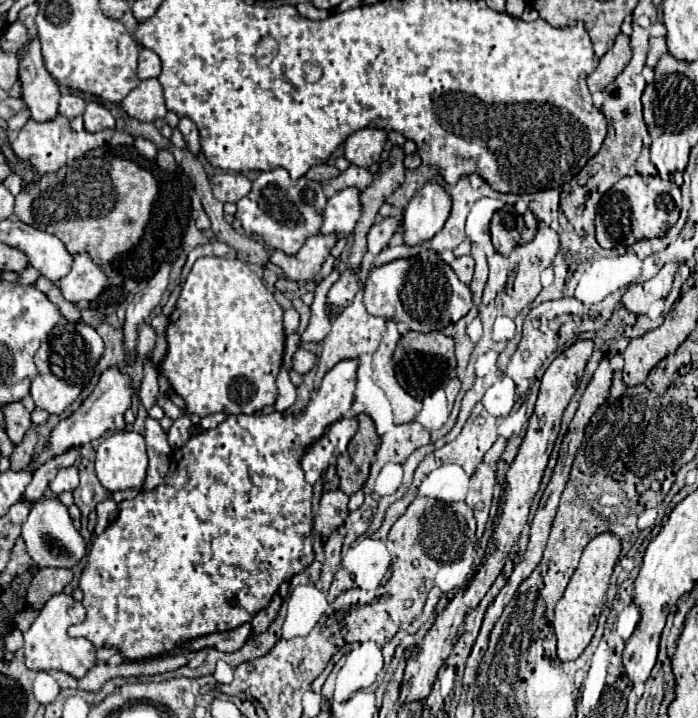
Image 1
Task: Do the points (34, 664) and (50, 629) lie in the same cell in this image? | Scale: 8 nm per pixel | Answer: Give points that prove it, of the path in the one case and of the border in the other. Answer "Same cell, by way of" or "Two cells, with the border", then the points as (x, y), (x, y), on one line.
Same cell, by way of (41, 647)

